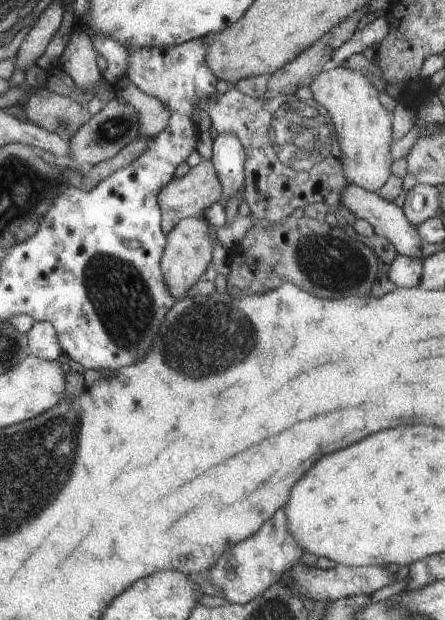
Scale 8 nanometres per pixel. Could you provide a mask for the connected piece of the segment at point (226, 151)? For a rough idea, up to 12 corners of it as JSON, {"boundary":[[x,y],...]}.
{"boundary":[[235,134],[213,138],[211,163],[227,200],[243,186],[244,147]]}

